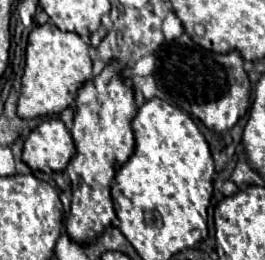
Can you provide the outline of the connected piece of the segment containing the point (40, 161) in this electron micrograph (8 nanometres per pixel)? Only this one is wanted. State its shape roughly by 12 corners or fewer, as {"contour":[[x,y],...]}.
{"contour":[[58,117],[24,141],[34,171],[64,171],[76,153]]}

